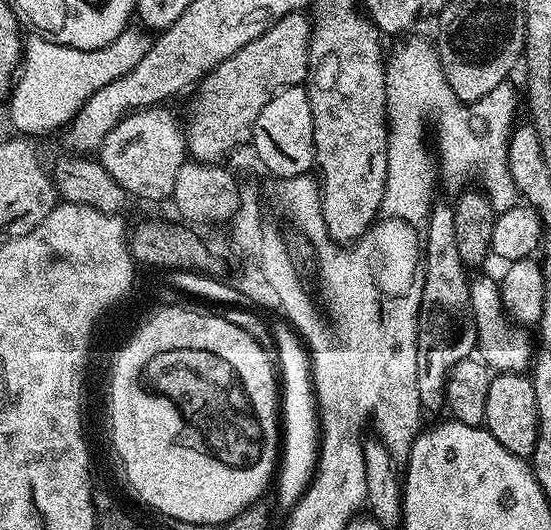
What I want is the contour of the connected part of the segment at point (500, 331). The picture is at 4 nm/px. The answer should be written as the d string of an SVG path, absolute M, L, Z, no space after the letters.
M483 271L470 276L470 307L475 324L477 353L484 365L492 371L501 373L522 373L533 360L533 337L522 324L508 319L502 303L498 280Z

